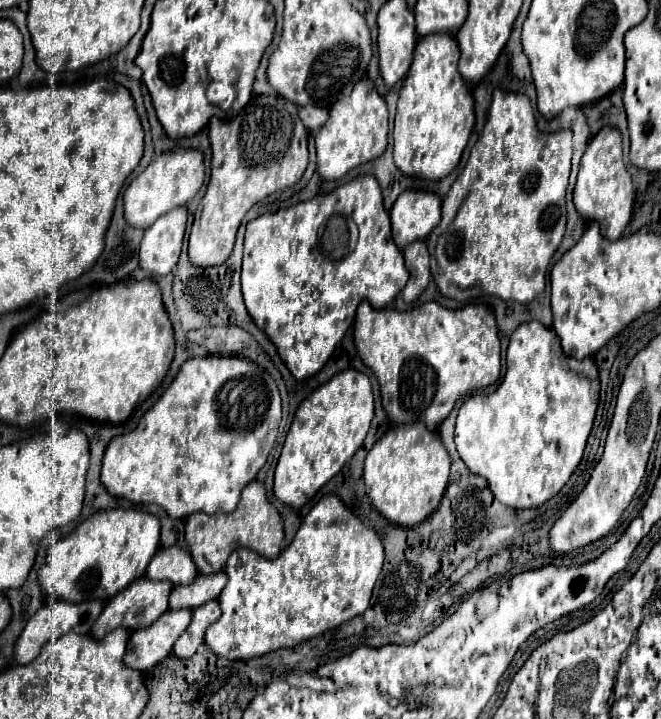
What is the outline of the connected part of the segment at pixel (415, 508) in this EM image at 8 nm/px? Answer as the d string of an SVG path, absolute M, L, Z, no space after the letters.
M421 423L393 425L367 453L363 479L371 503L383 517L413 527L439 507L449 479L449 453L437 433L429 433Z

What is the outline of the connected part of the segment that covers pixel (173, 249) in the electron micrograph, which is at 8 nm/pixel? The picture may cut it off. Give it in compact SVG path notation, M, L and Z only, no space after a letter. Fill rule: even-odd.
M177 207L153 223L139 247L139 265L151 275L169 275L177 265L187 223L187 209Z

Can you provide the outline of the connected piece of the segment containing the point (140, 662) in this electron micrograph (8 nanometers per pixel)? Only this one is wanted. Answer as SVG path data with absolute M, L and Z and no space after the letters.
M169 609L153 625L133 631L127 643L125 665L137 671L153 669L165 655L171 653L175 641L191 623L191 609Z

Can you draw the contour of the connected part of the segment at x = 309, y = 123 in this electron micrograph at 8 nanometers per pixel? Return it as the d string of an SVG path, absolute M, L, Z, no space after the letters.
M301 107L299 117L309 131L317 131L319 127L325 125L329 117L329 109L327 107Z

